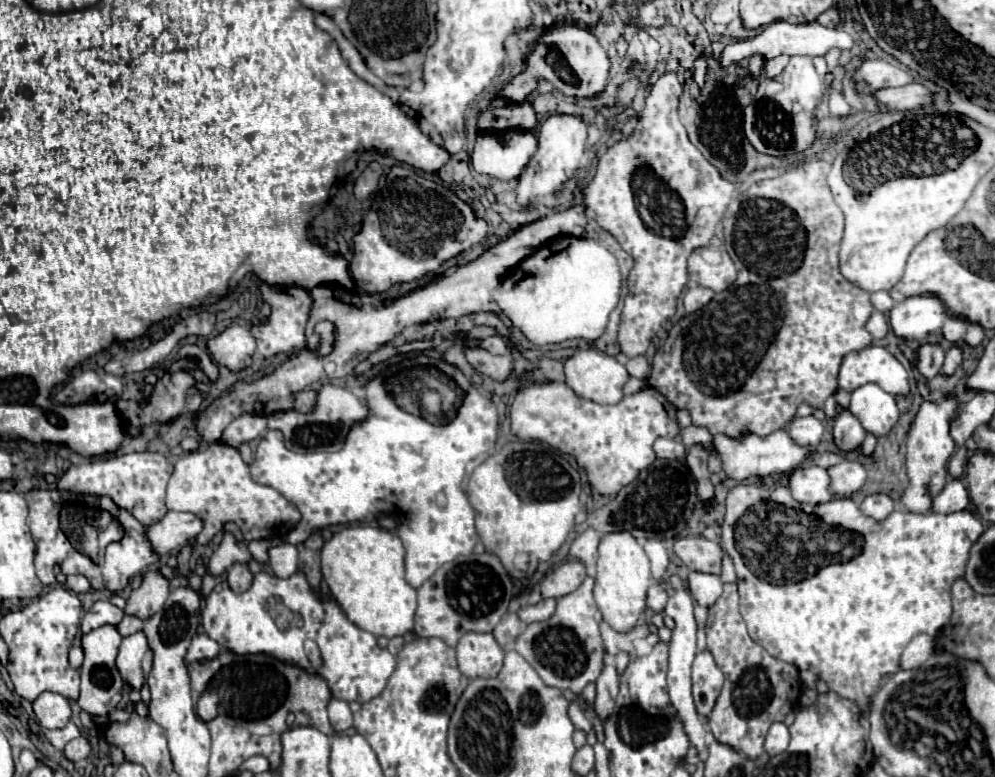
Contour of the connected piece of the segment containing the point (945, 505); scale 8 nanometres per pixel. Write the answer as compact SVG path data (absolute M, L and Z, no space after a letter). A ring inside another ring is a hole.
M951 479L945 489L933 499L933 511L935 513L955 513L963 511L969 505L969 493L963 481Z

